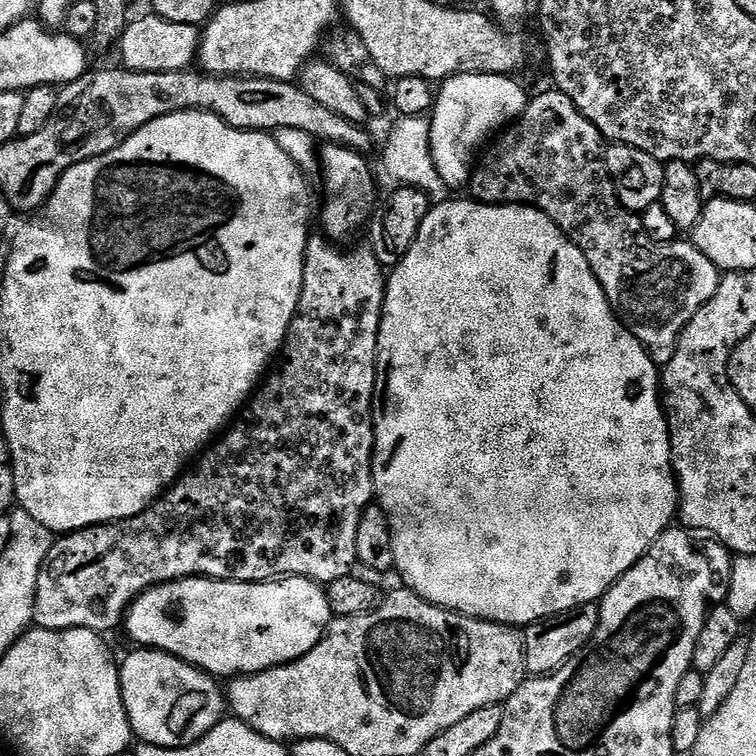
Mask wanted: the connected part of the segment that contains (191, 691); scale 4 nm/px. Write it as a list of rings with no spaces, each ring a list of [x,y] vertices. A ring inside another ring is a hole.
[[[132,650],[119,665],[120,689],[132,735],[140,744],[185,748],[197,744],[226,716],[226,696],[209,673],[169,652]]]

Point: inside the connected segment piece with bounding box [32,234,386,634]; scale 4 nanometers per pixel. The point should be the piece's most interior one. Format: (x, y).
(280, 494)

